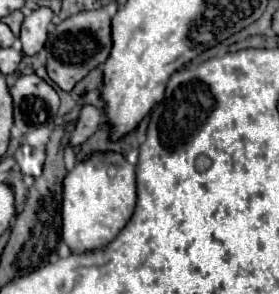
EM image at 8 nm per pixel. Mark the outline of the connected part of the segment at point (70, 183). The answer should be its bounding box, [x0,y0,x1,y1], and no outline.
[63,152,135,254]

